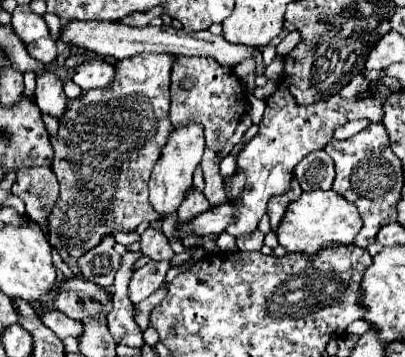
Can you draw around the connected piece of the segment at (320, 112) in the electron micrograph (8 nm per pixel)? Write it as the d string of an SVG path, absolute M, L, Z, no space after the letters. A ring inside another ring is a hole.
M356 75L340 93L336 93L336 97L320 101L318 105L298 107L294 97L290 97L290 91L286 89L286 79L282 79L278 91L270 99L266 99L266 111L258 133L236 155L236 171L242 171L246 175L246 185L242 193L236 199L232 199L232 205L238 211L234 213L234 221L226 227L226 233L232 235L252 233L258 227L260 217L266 213L268 199L272 195L284 193L286 185L290 185L294 167L310 151L324 149L326 143L332 139L336 127L352 119L368 119L370 123L382 121L382 107L386 101L386 93L380 93L378 97L358 99L358 93L362 93L362 89L366 89L368 83L370 83L368 79Z

